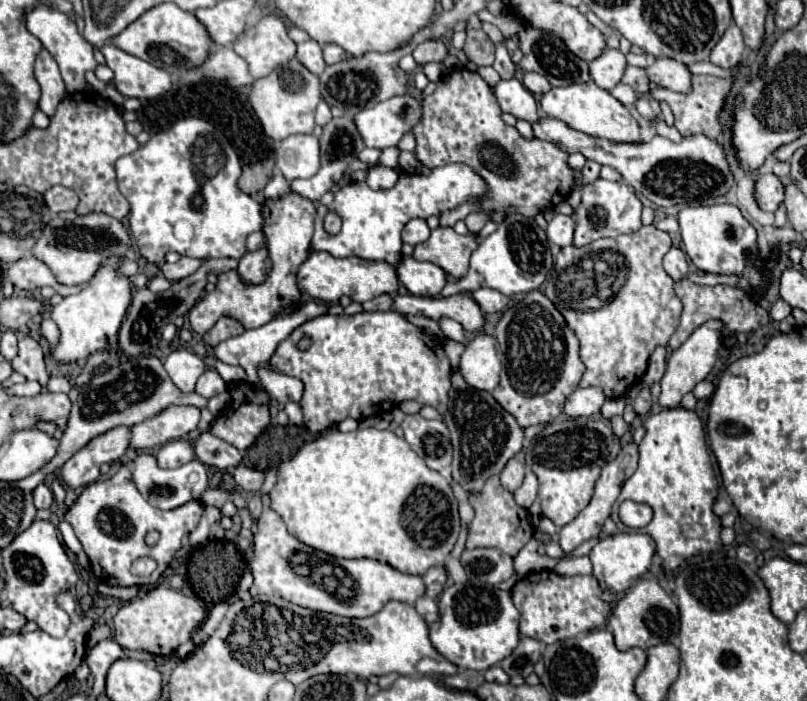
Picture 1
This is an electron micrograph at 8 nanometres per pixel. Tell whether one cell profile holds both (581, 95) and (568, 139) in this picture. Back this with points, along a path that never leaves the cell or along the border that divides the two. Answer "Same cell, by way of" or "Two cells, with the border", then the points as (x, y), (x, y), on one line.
Two cells, with the border (541, 114), (546, 115), (548, 118), (562, 121), (572, 130), (577, 130), (590, 136), (606, 138), (606, 140), (611, 140), (612, 142), (643, 142)

